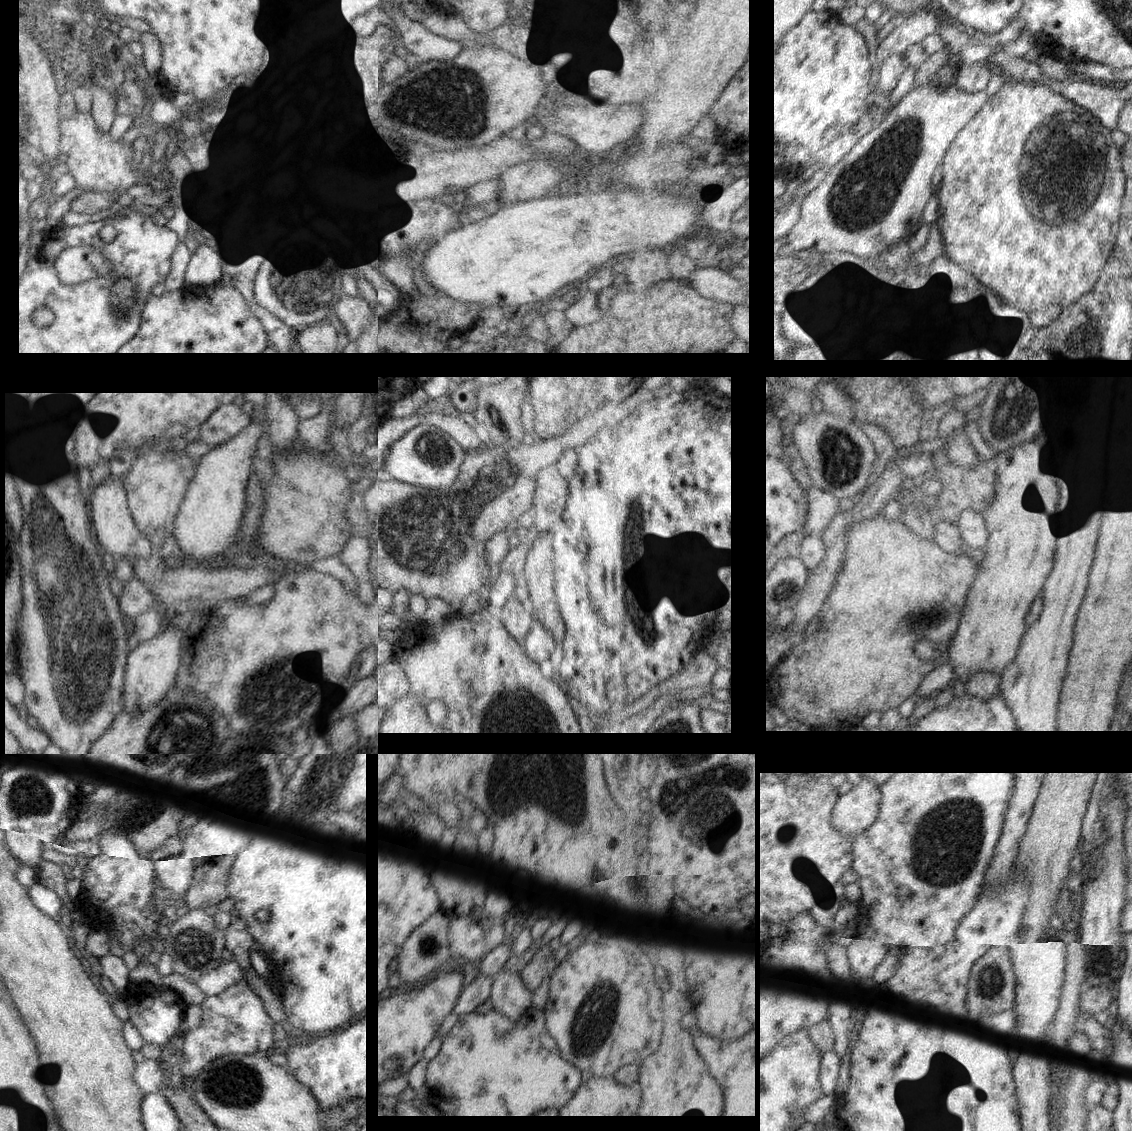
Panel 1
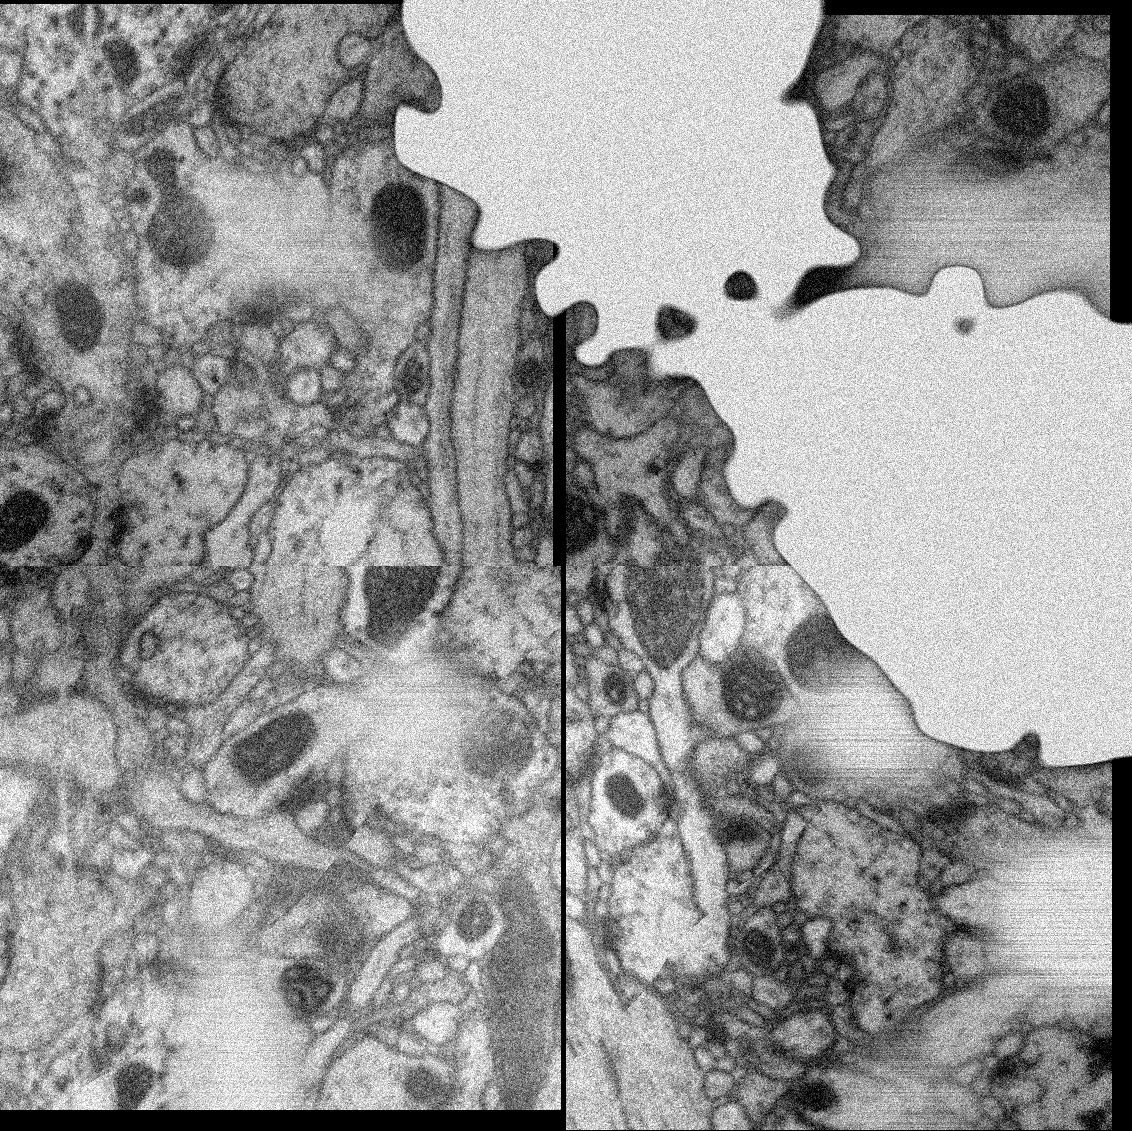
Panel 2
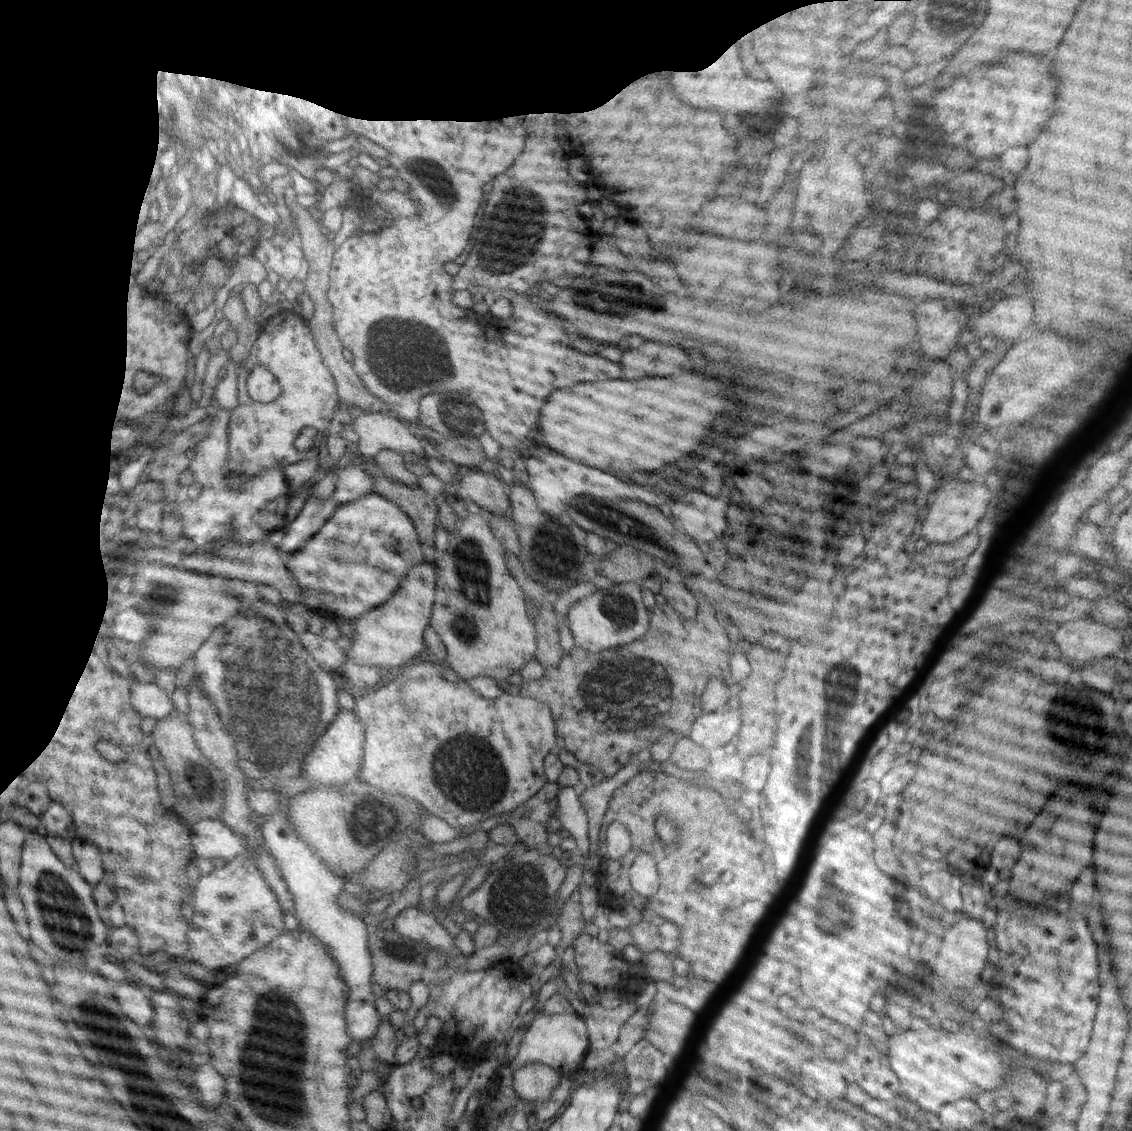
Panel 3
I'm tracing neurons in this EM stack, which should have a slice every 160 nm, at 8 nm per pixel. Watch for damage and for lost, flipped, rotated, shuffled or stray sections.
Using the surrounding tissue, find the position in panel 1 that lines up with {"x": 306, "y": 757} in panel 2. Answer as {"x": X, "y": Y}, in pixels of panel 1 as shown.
{"x": 910, "y": 174}

